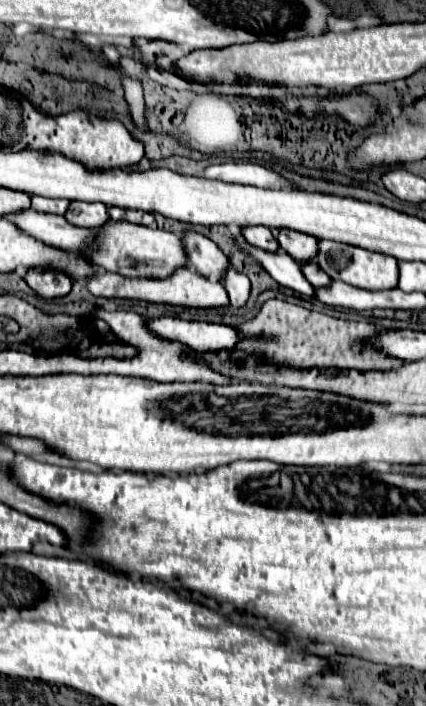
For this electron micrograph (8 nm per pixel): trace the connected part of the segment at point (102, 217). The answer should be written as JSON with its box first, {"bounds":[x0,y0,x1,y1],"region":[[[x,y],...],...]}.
{"bounds":[66,202,108,228],"region":[[[70,202],[66,220],[82,228],[102,228],[108,222],[108,210],[102,202]]]}

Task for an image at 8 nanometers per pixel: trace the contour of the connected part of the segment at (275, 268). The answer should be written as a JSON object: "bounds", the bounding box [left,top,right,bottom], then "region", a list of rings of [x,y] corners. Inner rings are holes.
{"bounds":[238,238,316,298],"region":[[[238,238],[238,244],[250,256],[254,256],[278,284],[292,288],[294,292],[308,296],[308,298],[316,296],[316,290],[312,288],[312,284],[308,284],[306,276],[300,270],[300,264],[296,260],[292,260],[292,256],[288,256],[282,248],[278,252],[270,254],[270,252],[260,252],[260,248],[252,248],[250,244],[244,242],[244,238]]]}

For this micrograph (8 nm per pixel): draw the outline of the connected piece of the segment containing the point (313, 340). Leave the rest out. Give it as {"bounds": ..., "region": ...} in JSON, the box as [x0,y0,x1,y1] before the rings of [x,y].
{"bounds":[236,300,402,368],"region":[[[268,300],[260,308],[258,316],[238,328],[244,334],[244,340],[236,350],[246,350],[258,356],[272,360],[274,364],[290,364],[292,368],[392,368],[402,364],[396,358],[382,356],[380,352],[366,348],[366,340],[380,332],[382,328],[366,322],[348,322],[338,320],[320,312],[306,310],[282,300]]]}

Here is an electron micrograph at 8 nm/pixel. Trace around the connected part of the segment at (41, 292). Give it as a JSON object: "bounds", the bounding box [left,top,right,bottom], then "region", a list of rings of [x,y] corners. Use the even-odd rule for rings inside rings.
{"bounds":[24,270,72,298],"region":[[[30,270],[24,280],[42,298],[60,298],[72,288],[72,280],[64,272],[54,270]]]}

